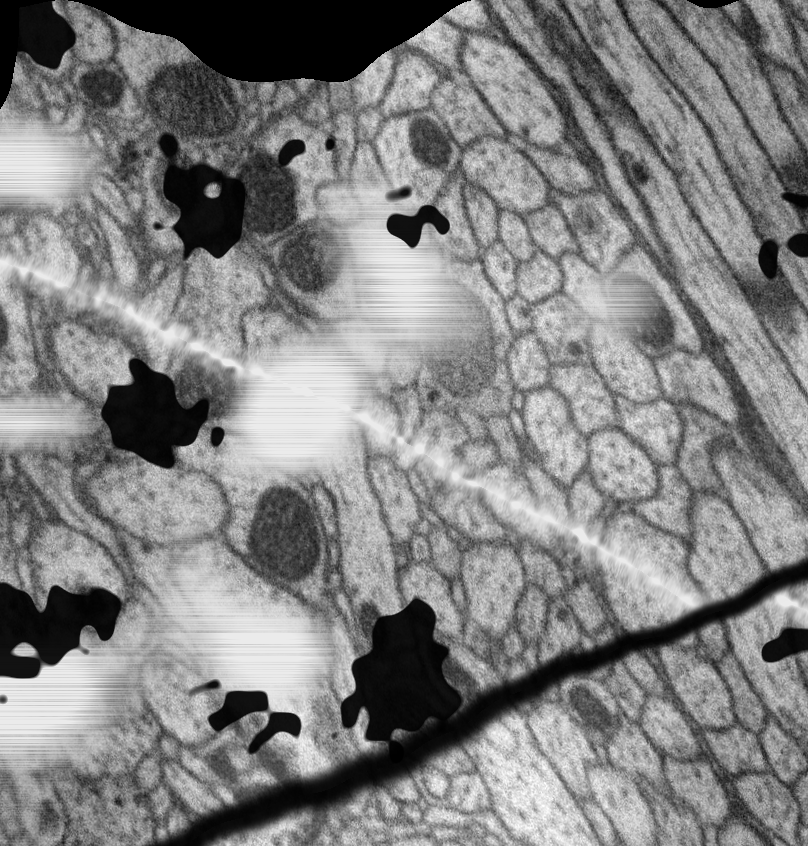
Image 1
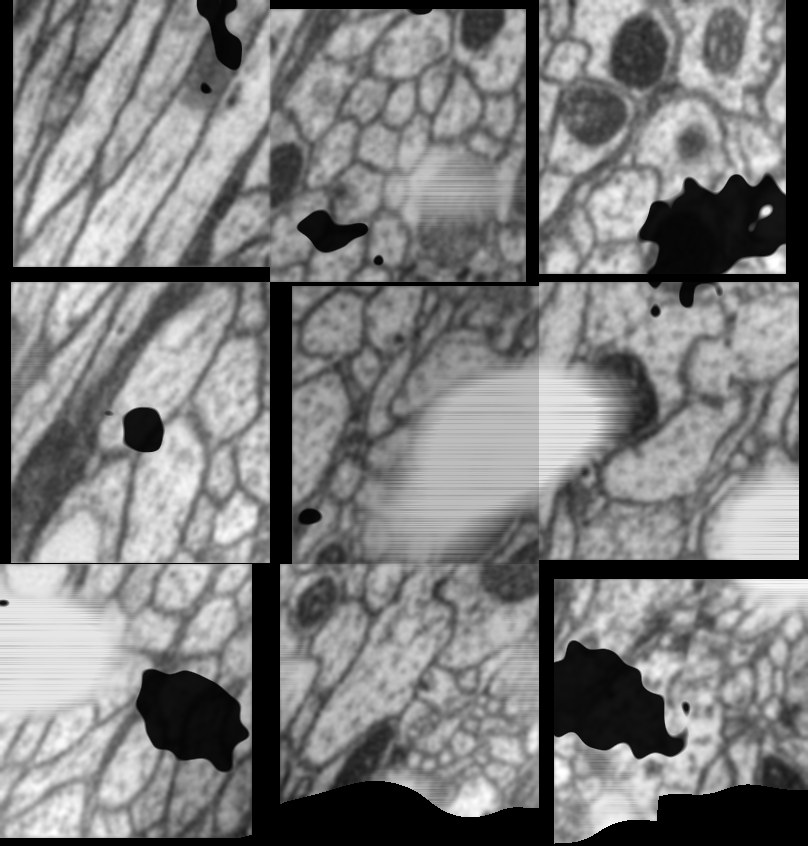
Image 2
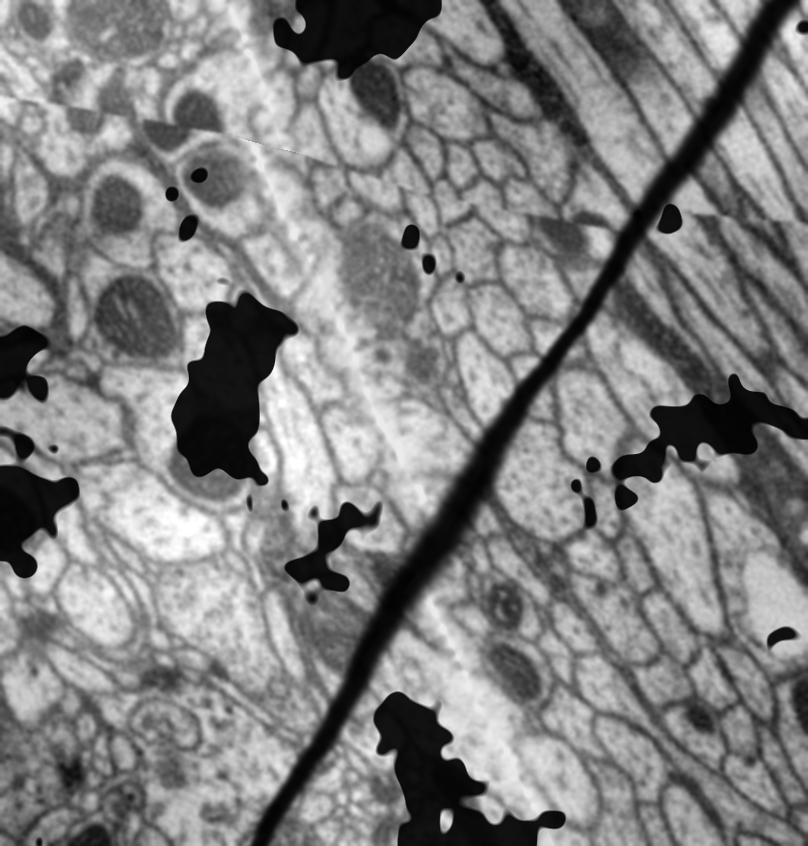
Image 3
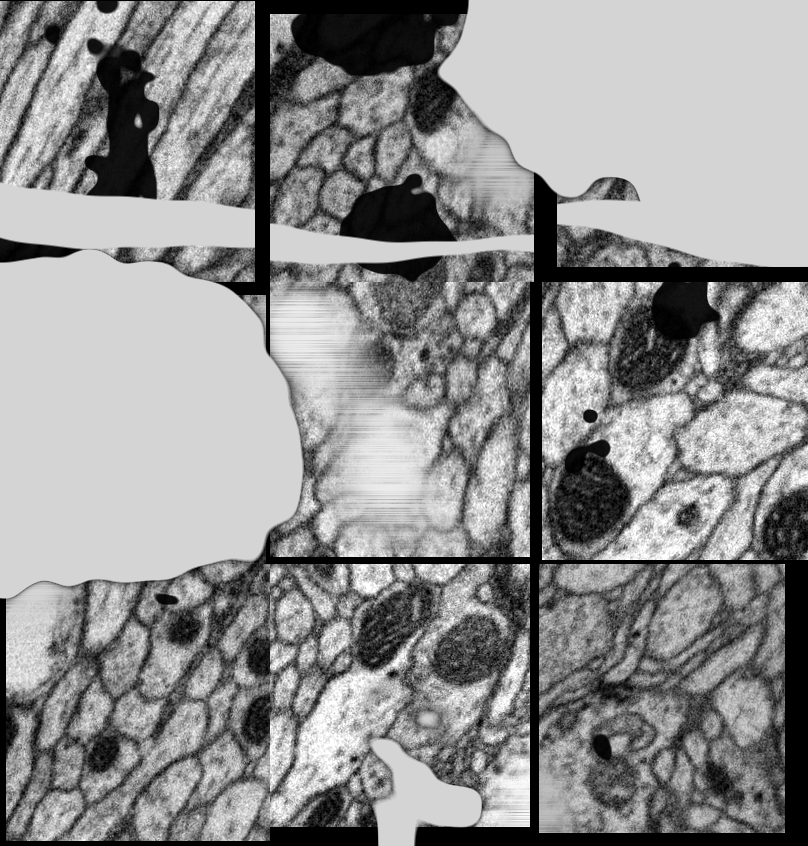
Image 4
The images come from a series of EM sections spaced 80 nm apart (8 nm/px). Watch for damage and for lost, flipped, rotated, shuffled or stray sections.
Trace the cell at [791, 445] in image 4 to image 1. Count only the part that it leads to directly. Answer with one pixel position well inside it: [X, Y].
[153, 500]

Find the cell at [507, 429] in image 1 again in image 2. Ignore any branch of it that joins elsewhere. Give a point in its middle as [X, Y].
[440, 321]

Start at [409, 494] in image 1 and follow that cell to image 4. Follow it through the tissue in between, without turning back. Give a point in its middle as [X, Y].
[443, 499]

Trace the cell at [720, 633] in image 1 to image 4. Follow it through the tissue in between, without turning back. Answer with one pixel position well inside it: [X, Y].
[149, 606]

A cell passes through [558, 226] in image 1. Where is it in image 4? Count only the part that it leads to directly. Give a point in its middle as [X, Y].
[326, 152]

